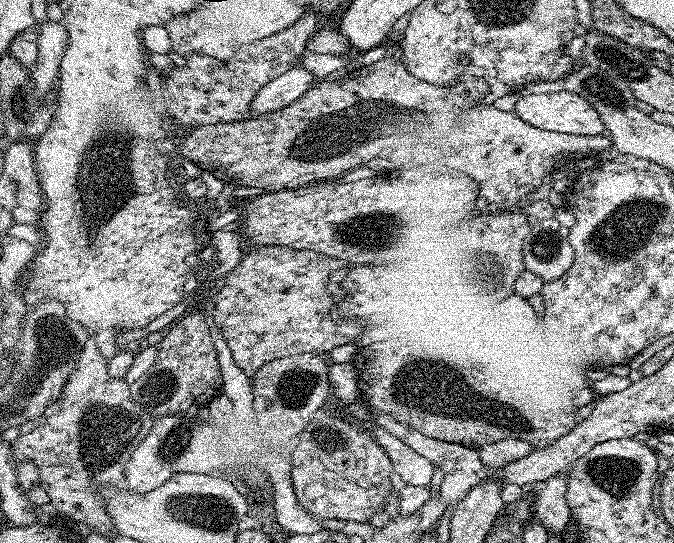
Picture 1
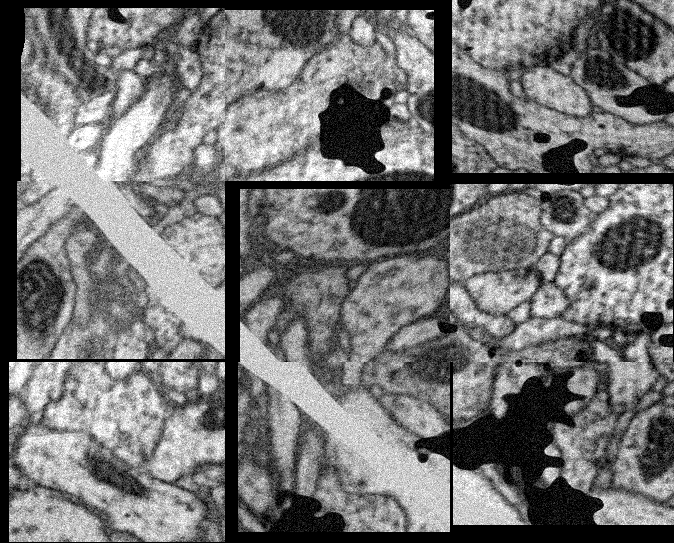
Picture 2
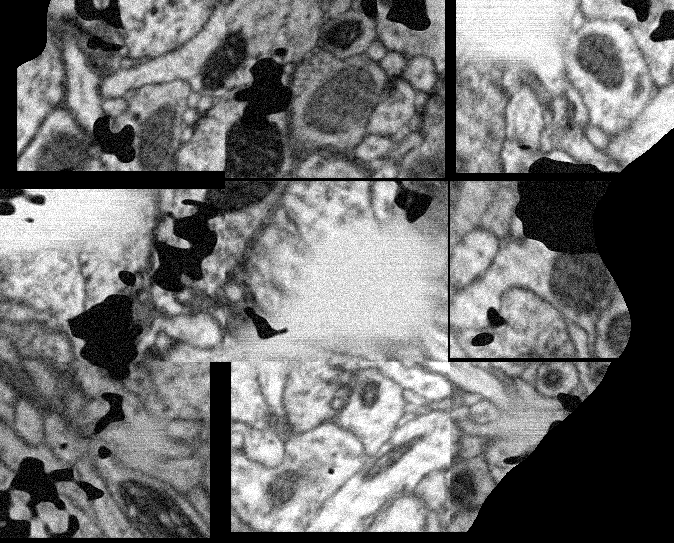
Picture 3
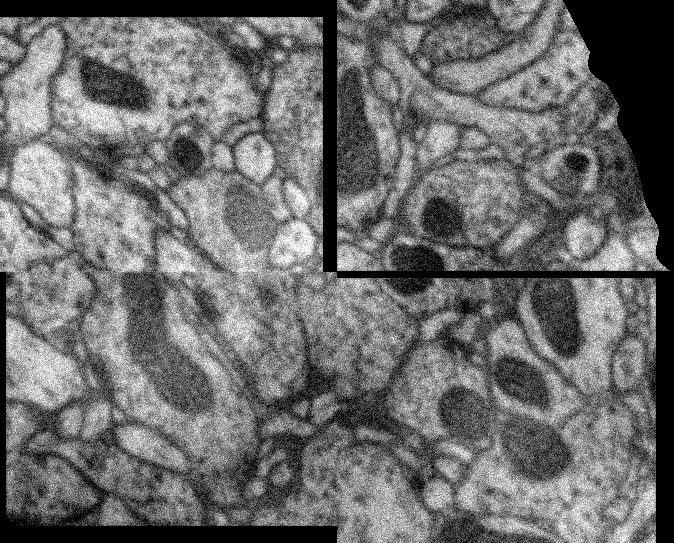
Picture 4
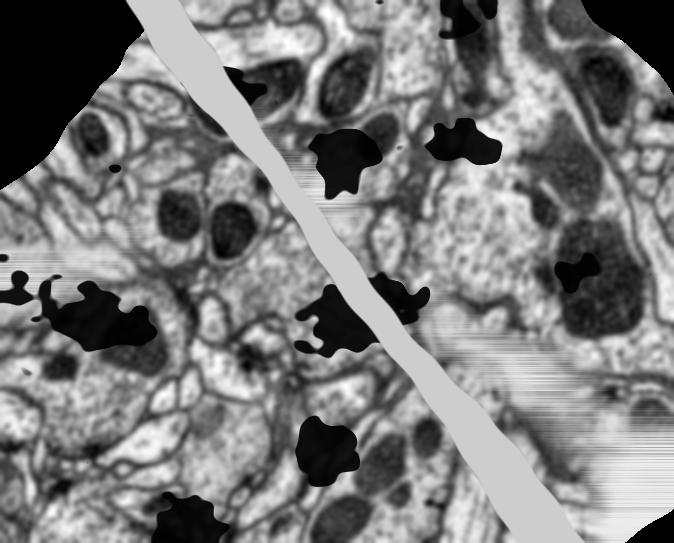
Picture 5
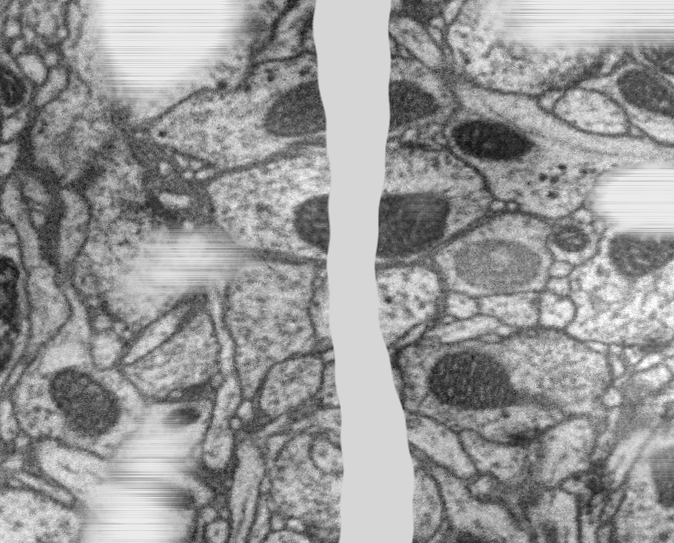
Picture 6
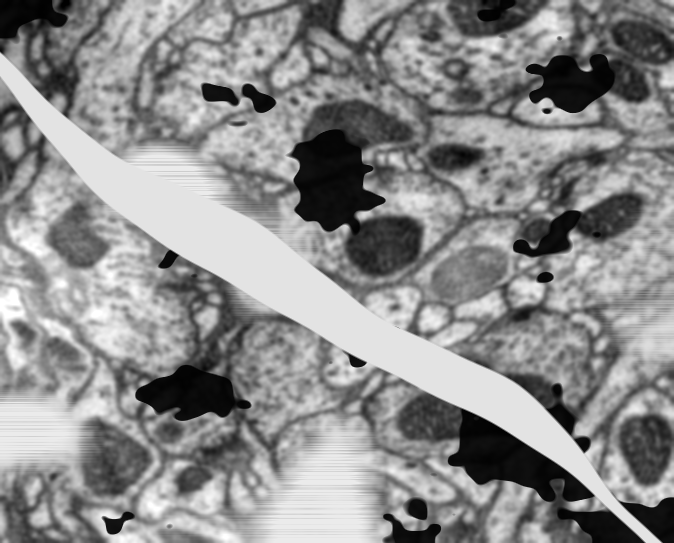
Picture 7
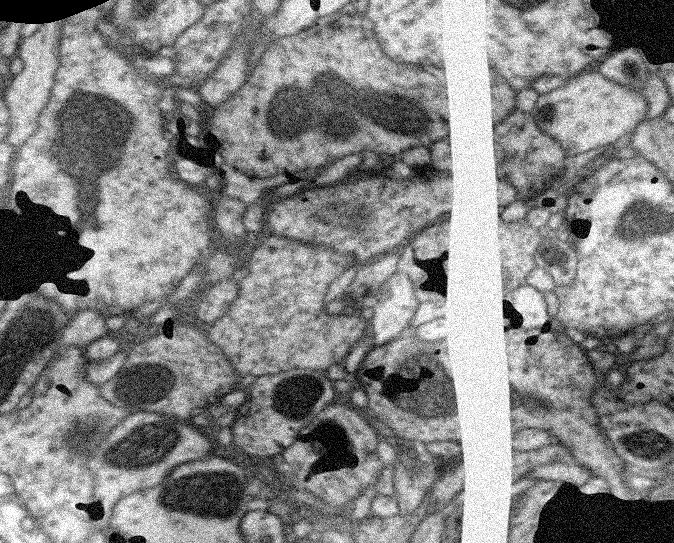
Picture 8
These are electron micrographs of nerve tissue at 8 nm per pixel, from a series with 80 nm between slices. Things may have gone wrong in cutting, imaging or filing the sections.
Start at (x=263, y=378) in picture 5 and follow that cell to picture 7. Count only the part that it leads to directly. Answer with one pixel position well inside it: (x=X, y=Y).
(x=429, y=319)

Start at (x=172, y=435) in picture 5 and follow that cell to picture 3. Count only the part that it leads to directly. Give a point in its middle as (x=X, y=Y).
(x=421, y=73)

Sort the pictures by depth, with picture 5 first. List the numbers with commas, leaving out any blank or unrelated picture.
5, 8, 4, 1, 7, 6, 3, 2

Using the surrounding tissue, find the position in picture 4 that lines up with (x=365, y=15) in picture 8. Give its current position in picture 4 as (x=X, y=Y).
(x=61, y=330)

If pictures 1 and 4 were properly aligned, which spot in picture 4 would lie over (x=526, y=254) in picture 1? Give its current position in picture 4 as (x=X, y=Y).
(x=201, y=171)

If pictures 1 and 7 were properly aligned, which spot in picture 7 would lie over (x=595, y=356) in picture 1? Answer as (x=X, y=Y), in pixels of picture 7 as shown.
(x=604, y=294)

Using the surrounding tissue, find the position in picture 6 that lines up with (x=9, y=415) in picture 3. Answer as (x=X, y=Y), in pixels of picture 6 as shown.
(x=6, y=132)

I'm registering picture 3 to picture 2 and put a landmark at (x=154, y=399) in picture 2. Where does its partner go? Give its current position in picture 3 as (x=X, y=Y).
(x=321, y=429)

